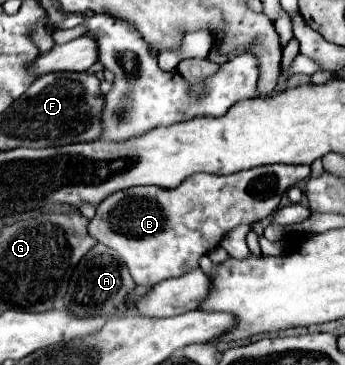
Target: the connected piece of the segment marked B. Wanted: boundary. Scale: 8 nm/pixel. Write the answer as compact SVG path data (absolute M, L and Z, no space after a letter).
M263 165L233 175L195 173L175 189L163 189L155 185L131 187L127 191L121 189L111 193L97 205L95 217L89 221L89 235L121 255L137 285L157 285L165 279L181 277L183 273L197 269L199 257L205 255L209 249L217 247L221 237L233 227L241 223L249 225L269 217L279 207L281 195L289 187L307 179L309 173L311 173L309 165Z

